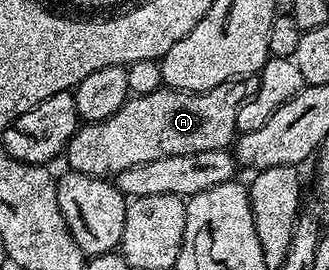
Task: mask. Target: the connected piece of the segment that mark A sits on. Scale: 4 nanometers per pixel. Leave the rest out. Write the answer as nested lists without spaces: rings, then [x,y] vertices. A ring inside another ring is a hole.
[[[248,75],[245,79],[229,79],[207,91],[159,89],[147,95],[134,95],[112,117],[79,126],[78,132],[66,142],[65,166],[85,175],[117,177],[124,169],[132,169],[132,165],[144,165],[144,161],[156,161],[165,155],[229,148],[236,138],[236,113],[240,113],[240,105],[252,98],[257,88],[258,76]]]

